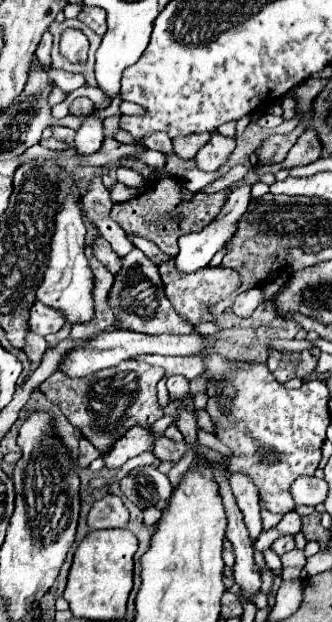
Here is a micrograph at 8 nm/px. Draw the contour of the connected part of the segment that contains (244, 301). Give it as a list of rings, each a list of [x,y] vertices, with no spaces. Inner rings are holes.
[[[250,288],[250,290],[236,296],[236,300],[232,304],[232,312],[240,318],[248,318],[248,316],[252,316],[252,312],[260,304],[262,304],[262,290],[260,288]]]

